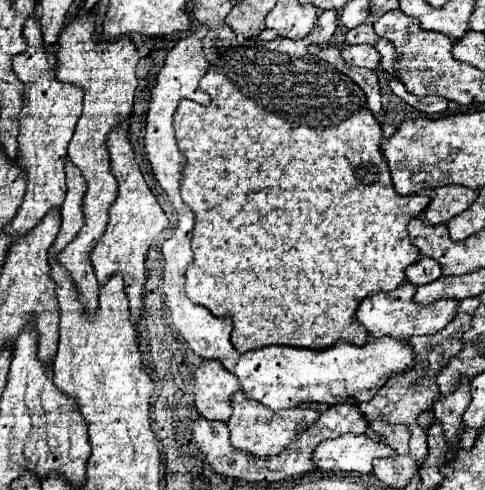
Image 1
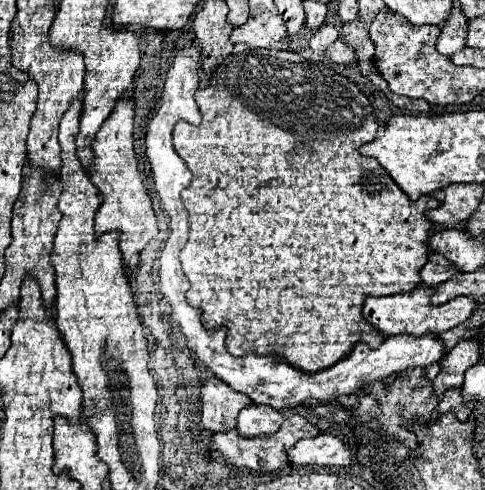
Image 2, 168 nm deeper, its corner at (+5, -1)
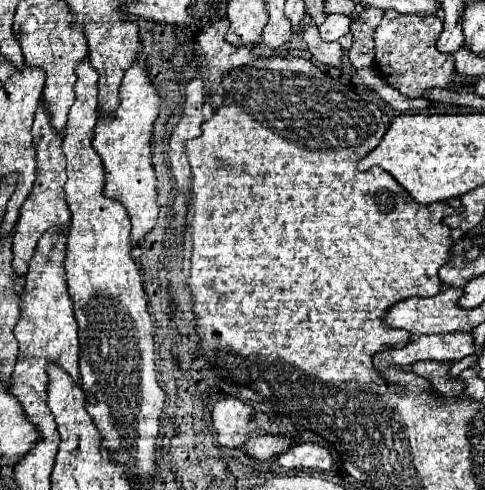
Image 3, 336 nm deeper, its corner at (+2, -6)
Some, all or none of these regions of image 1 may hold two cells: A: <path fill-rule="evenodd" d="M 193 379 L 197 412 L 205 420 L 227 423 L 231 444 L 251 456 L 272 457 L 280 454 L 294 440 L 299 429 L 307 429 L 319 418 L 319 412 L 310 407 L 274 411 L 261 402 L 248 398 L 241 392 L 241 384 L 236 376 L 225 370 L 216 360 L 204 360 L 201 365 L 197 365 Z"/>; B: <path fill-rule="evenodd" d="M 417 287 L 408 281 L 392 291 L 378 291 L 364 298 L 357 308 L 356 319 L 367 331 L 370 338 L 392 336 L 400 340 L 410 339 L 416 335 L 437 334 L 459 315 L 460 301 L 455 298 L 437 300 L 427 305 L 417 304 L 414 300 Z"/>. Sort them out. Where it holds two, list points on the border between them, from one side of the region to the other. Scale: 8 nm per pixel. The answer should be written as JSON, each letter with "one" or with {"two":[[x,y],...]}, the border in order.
{"A":{"two":[[240,391],[230,399],[232,413],[227,423]]},"B":"one"}

